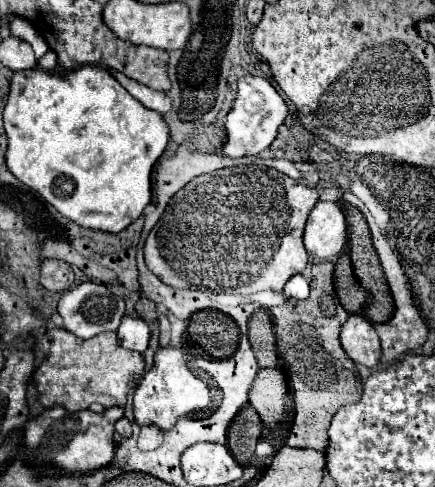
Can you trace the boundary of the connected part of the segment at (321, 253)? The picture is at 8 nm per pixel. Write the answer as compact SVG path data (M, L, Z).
M318 202L306 222L304 246L312 258L332 260L346 244L346 218L336 202Z

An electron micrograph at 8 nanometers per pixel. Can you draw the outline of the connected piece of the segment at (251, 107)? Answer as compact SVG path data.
M260 76L240 78L234 106L228 112L226 122L224 122L228 142L218 152L228 156L228 158L260 154L262 150L266 150L276 140L278 128L286 120L286 116L288 116L288 106L284 102L284 98L276 92L276 88L268 80L264 80Z

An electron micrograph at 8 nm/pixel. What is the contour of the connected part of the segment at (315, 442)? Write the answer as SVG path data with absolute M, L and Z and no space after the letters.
M318 262L312 266L312 282L310 282L310 296L306 300L286 300L282 306L270 308L272 316L274 316L274 334L276 334L276 346L278 346L278 354L284 360L288 372L290 372L290 380L292 380L292 388L294 388L294 408L296 408L296 416L294 416L294 424L292 424L292 432L286 440L288 446L294 448L314 448L314 450L324 450L328 444L328 426L330 420L334 416L334 412L344 406L344 404L352 404L358 402L358 398L362 396L362 380L358 374L356 364L348 358L348 354L342 350L340 344L340 328L344 324L344 320L350 316L340 300L336 300L336 290L334 290L334 264L332 262Z

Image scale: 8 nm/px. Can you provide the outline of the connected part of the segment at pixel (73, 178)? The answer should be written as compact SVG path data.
M82 66L64 74L48 74L32 68L14 72L10 98L4 106L4 130L8 136L6 166L28 188L36 190L64 218L82 228L118 234L142 216L152 200L150 174L168 142L164 118L142 106L106 70Z

